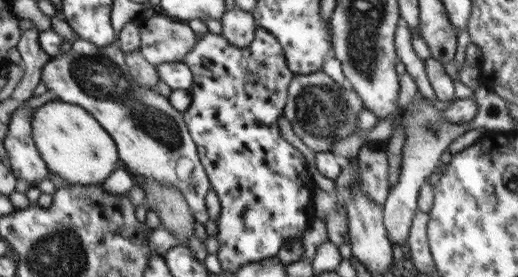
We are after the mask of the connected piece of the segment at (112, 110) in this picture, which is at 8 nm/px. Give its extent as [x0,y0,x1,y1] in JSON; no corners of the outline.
[40,38,211,225]

